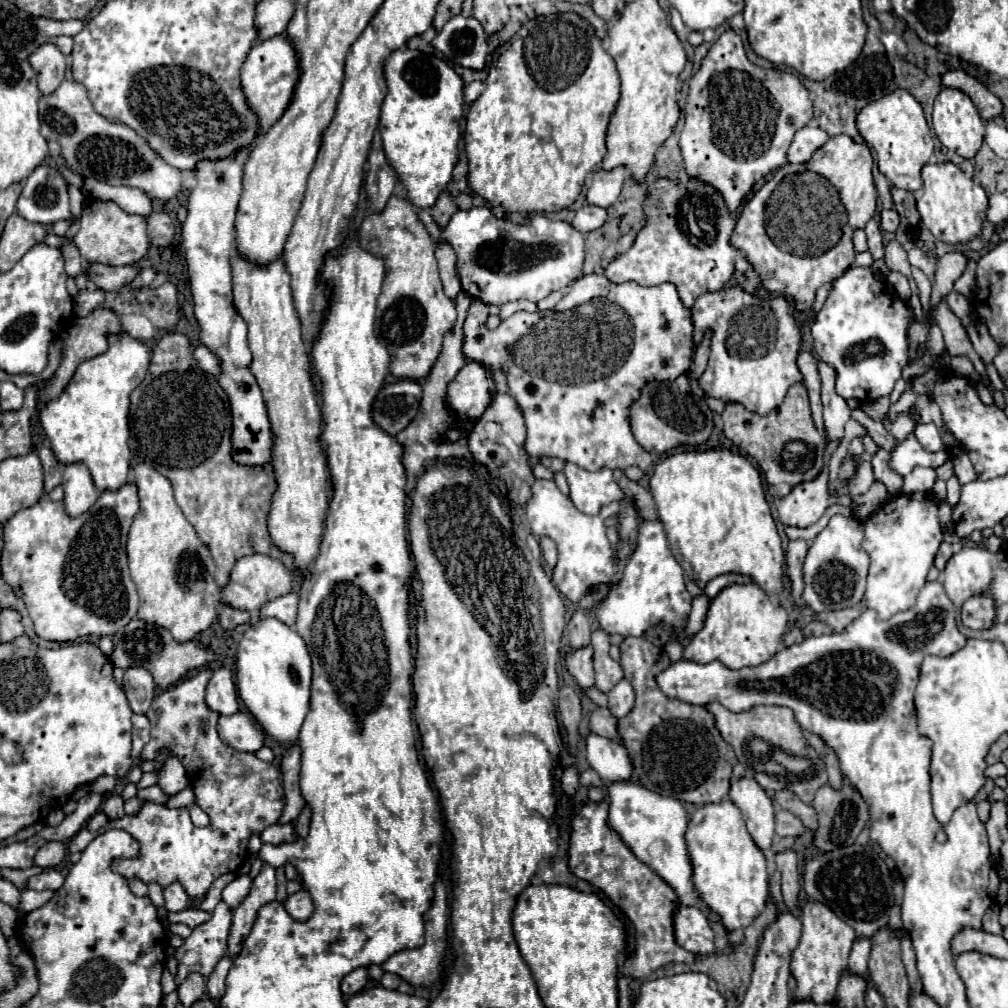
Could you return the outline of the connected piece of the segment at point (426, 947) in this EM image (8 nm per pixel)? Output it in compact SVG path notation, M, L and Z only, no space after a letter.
M441 878L436 880L434 884L434 898L432 898L432 906L430 910L424 914L424 944L420 948L410 948L410 950L402 950L396 952L394 956L390 956L384 964L382 970L384 972L394 972L398 974L402 980L414 984L414 986L432 986L432 982L442 974L444 970L444 958L446 958L446 950L448 950L449 936L449 905L447 905L446 888Z

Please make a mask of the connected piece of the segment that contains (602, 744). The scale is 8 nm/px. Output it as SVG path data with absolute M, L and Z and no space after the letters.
M590 734L586 738L588 764L600 774L604 782L630 782L632 764L626 748L620 742Z

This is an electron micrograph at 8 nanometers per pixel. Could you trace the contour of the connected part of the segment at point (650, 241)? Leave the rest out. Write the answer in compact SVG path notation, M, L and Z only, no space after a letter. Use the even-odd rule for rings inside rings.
M656 178L646 192L642 210L644 222L634 244L624 254L618 254L604 270L604 276L610 282L622 284L632 280L640 286L672 282L688 308L692 308L700 294L724 288L734 274L740 250L730 244L736 220L716 188L696 178Z

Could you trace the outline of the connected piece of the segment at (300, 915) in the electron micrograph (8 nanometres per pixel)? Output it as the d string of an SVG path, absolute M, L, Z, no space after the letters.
M300 890L296 894L290 894L288 900L284 902L284 908L298 922L306 922L310 918L310 914L314 912L312 898L310 898L310 894L306 890Z

